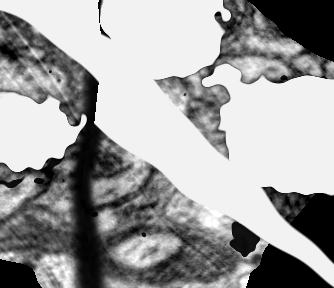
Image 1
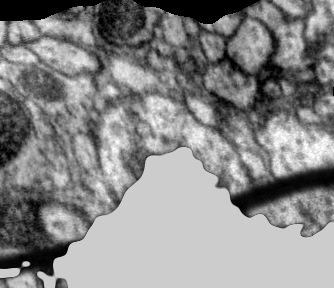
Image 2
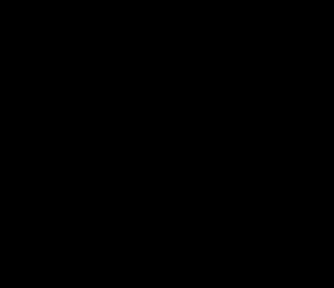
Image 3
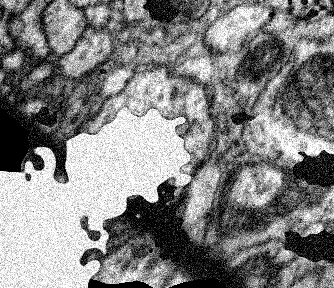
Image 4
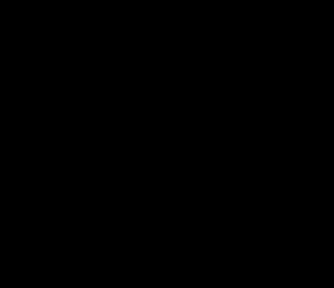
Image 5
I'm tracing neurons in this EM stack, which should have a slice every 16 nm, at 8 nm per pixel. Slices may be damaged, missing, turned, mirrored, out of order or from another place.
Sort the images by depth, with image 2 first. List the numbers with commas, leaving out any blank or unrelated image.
2, 1, 4

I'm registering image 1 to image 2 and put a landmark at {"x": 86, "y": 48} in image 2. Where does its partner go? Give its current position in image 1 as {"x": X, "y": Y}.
{"x": 234, "y": 55}

